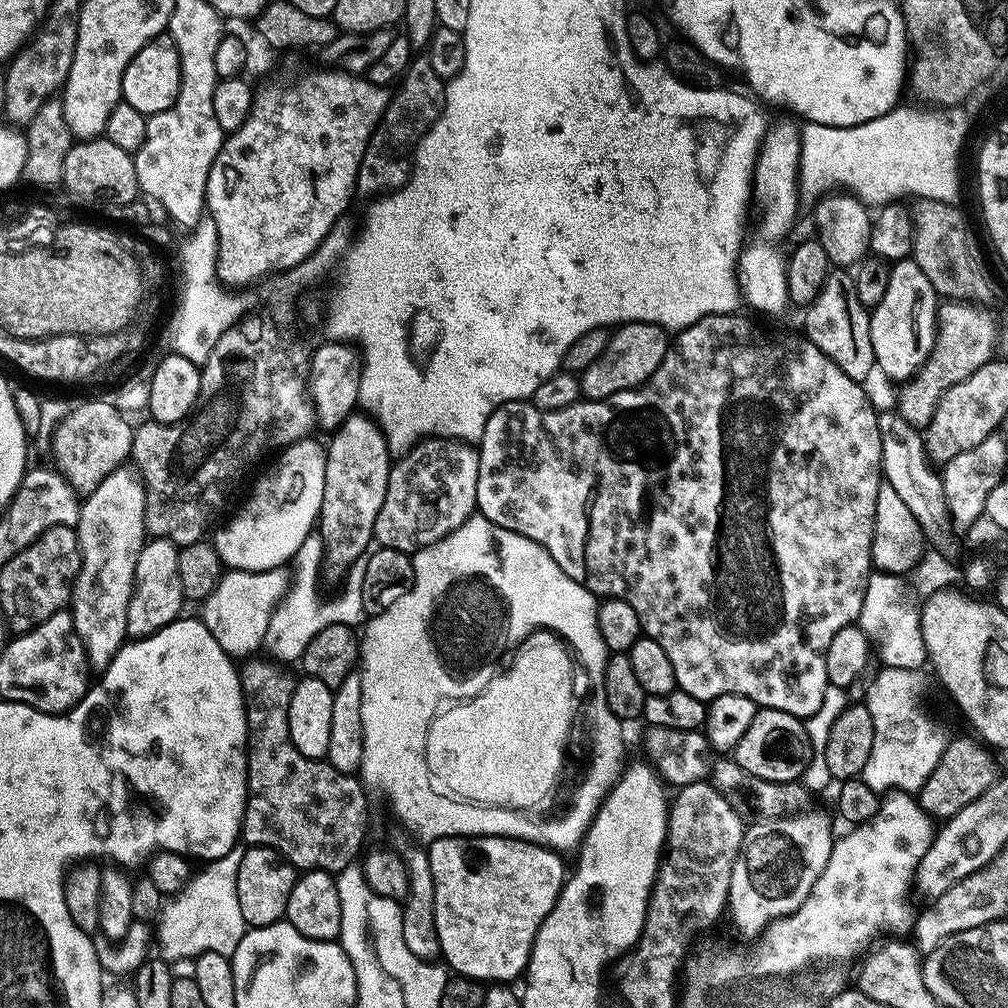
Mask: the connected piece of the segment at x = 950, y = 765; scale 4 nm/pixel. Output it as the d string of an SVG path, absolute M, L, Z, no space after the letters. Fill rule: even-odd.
M968 736L947 741L944 753L938 759L929 780L918 791L920 805L933 818L947 818L958 814L962 806L970 806L974 798L978 798L998 779L996 760L991 756L993 753L979 739Z

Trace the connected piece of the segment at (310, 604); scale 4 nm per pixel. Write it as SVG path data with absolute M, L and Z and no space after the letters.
M318 534L310 535L306 541L302 542L302 546L296 551L294 557L296 574L293 573L292 583L285 589L284 595L273 610L264 635L264 640L272 640L272 628L276 628L276 640L292 640L292 652L296 652L299 658L303 657L305 648L310 641L326 626L340 624L352 628L356 626L356 623L359 625L364 618L362 576L365 573L370 554L364 553L360 555L351 565L345 575L342 586L344 588L338 596L328 602L321 602L315 586L316 576L318 580L318 575L322 568L323 554L324 544Z

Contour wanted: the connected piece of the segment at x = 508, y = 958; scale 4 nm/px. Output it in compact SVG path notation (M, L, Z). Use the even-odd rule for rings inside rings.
M451 836L450 838L438 838L427 845L426 851L430 862L430 874L434 882L434 926L438 930L440 956L443 963L455 975L469 976L471 980L481 982L512 982L508 980L514 979L515 976L523 977L528 967L528 959L532 953L538 930L542 926L546 914L550 914L550 910L554 910L560 891L564 888L566 871L564 872L564 864L560 861L563 860L561 853L554 852L550 848L543 848L537 844L531 844L523 839L514 840L511 836Z

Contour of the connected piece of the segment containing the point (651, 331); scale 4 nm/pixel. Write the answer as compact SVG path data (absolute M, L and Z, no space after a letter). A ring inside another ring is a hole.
M633 322L619 325L609 335L604 353L579 373L578 387L581 397L588 402L607 402L614 394L648 383L648 379L658 370L662 358L666 358L669 347L669 333L656 324Z

